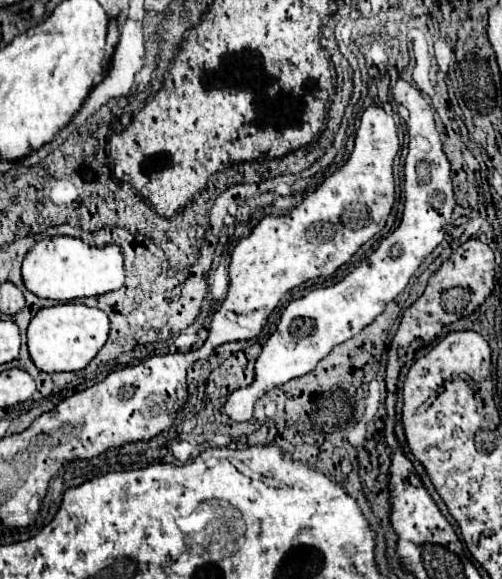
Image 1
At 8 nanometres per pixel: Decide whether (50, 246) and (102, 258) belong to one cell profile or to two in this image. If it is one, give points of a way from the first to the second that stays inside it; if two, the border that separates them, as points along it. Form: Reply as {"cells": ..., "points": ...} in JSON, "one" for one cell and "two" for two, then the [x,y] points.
{"cells":"one","points":[[61,268]]}

